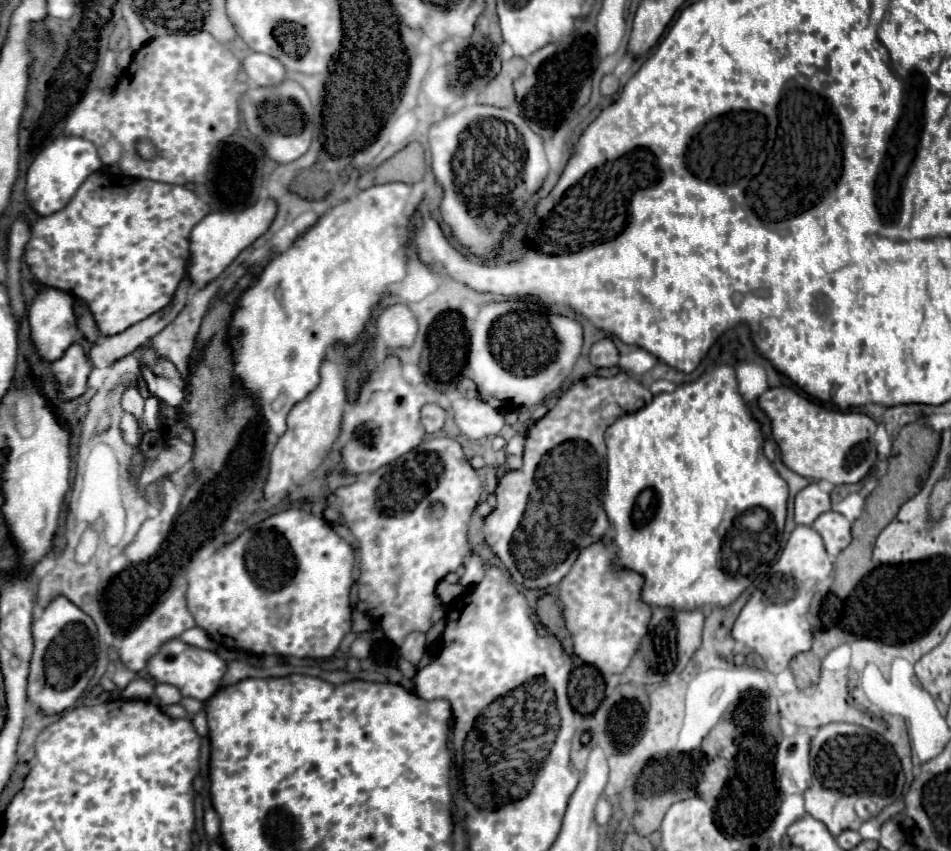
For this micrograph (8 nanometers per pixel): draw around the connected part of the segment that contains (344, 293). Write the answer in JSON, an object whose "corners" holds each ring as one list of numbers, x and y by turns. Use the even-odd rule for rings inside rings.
{"corners":[[406,183,374,185,370,189,360,191,358,199,350,199,350,201,336,205,332,211,322,215,320,221,302,239,298,239,294,247,290,247,286,253,280,253,274,259,270,259,264,265,264,269,260,271,260,275,252,281,252,285,238,299,238,309,230,321,230,345,234,349,234,377,236,377,236,381,240,381,242,389,258,401,258,405,264,413,264,419,268,421,270,429,276,429,276,435,282,435,286,431,286,415,290,413,290,409,298,401,302,401,312,389,316,389,316,385,320,383,318,371,320,371,320,363,326,355,326,347,330,347,334,343,344,343,344,345,354,343,370,319,370,309,380,301,382,293,388,293,388,283,400,281,404,277,404,263,406,261,404,261,404,257,398,257,398,251,404,247,404,237,408,237,408,219,402,215,402,211,404,211,404,203,406,203,410,189,412,187]]}

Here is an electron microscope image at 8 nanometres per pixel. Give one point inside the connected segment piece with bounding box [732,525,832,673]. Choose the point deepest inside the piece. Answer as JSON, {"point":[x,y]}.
{"point":[773,622]}

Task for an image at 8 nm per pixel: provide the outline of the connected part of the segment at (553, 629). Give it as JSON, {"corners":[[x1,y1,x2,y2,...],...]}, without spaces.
{"corners":[[544,595,544,597,540,597,540,599,538,599,536,615,540,617,540,623,548,629,548,633,560,639,560,643,562,643,564,651,566,651,570,657,574,657,574,653,572,653,570,633,568,633,568,629,566,629,566,625,564,625,562,611,560,611,560,607,556,605,556,601,554,601,554,597,552,597,552,595]]}

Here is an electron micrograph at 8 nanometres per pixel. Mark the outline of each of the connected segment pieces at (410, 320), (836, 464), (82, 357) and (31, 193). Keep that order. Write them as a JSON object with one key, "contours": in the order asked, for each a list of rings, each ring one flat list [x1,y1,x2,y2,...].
{"contours":[[[396,303,382,309,376,319,376,333,388,347,410,347,418,333,418,323,408,305]],[[786,385,764,391,758,397,758,407,770,419,772,437,780,447,782,463,802,477,814,481,826,479,834,485,858,483,876,461,876,445,872,435,878,425,864,413,830,411,808,401]],[[70,345,64,357,54,361,50,369,58,385,58,399,74,401,86,391,86,379,92,365,80,345]],[[58,135,48,147,44,147,32,161,26,173,26,199,30,207,38,215,52,215,74,197,76,189,86,181,86,177,94,171,100,171,104,163,100,161,96,147,90,141,84,141,80,137,68,137]]]}

